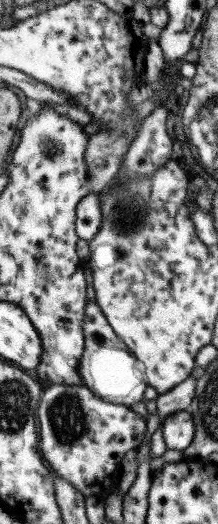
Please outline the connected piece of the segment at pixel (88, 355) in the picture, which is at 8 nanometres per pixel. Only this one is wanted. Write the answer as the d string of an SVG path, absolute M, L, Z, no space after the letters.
M87 300L82 322L85 348L78 364L78 373L83 384L98 397L110 403L125 405L131 409L133 403L144 400L145 372L126 344L117 336L97 301Z

